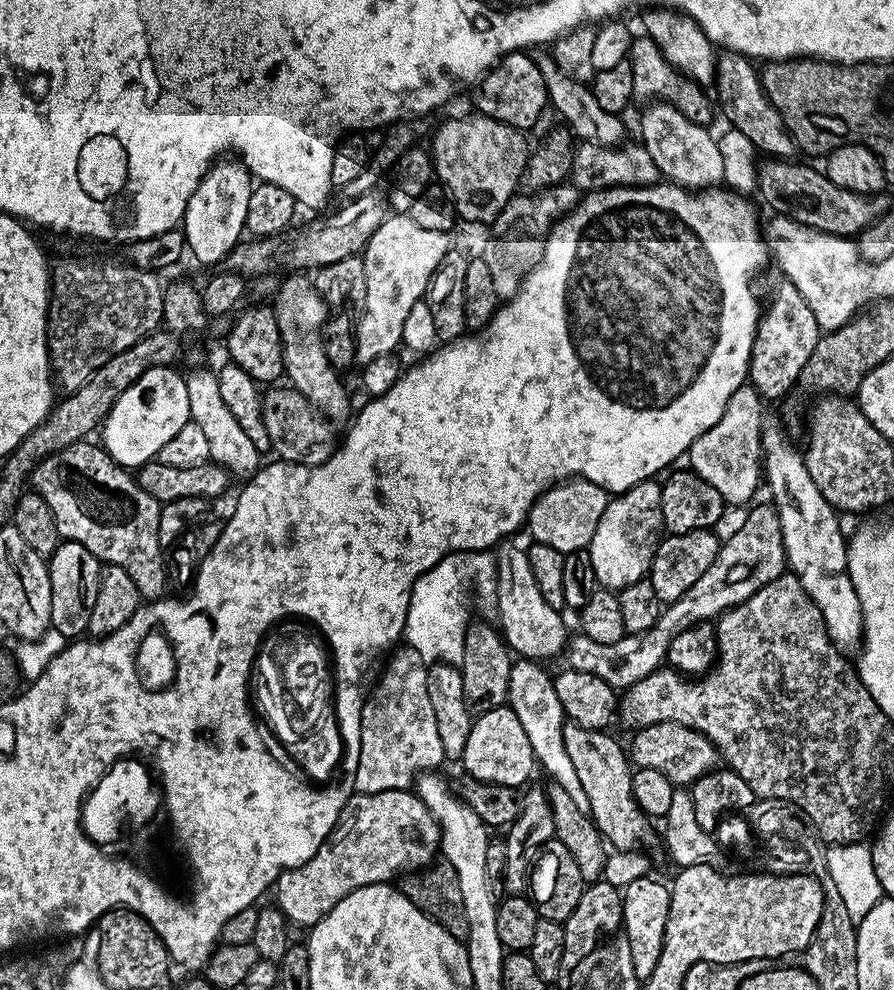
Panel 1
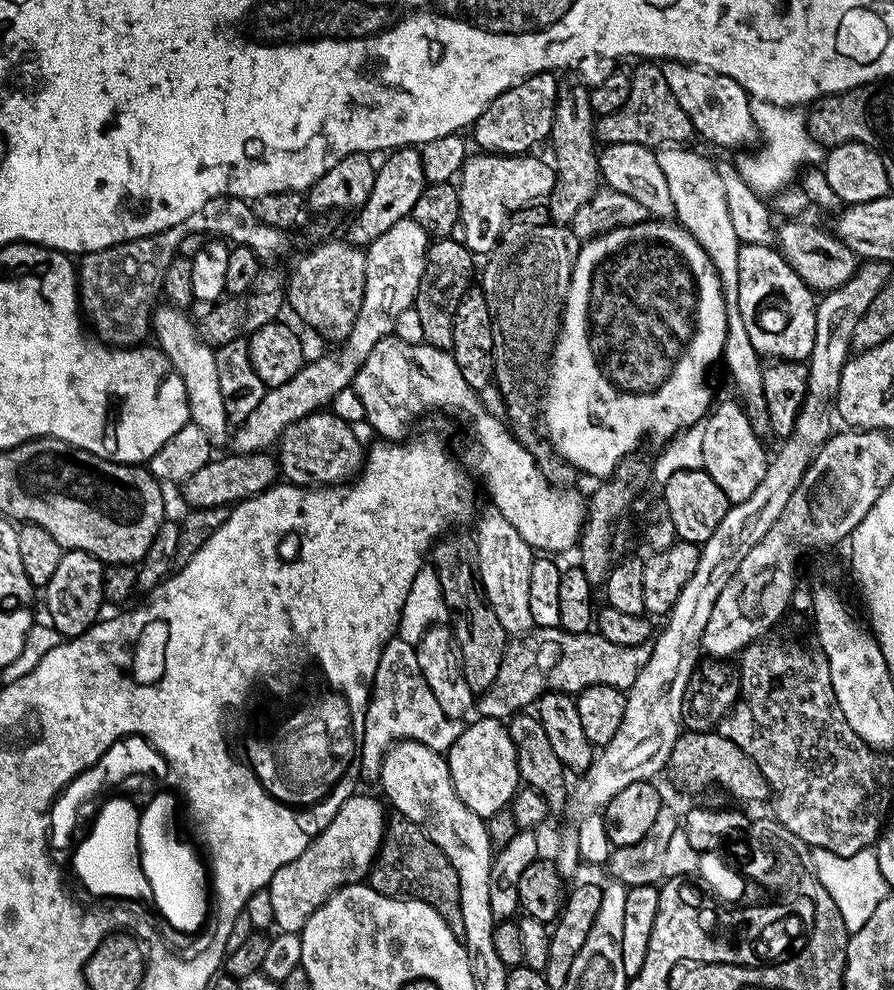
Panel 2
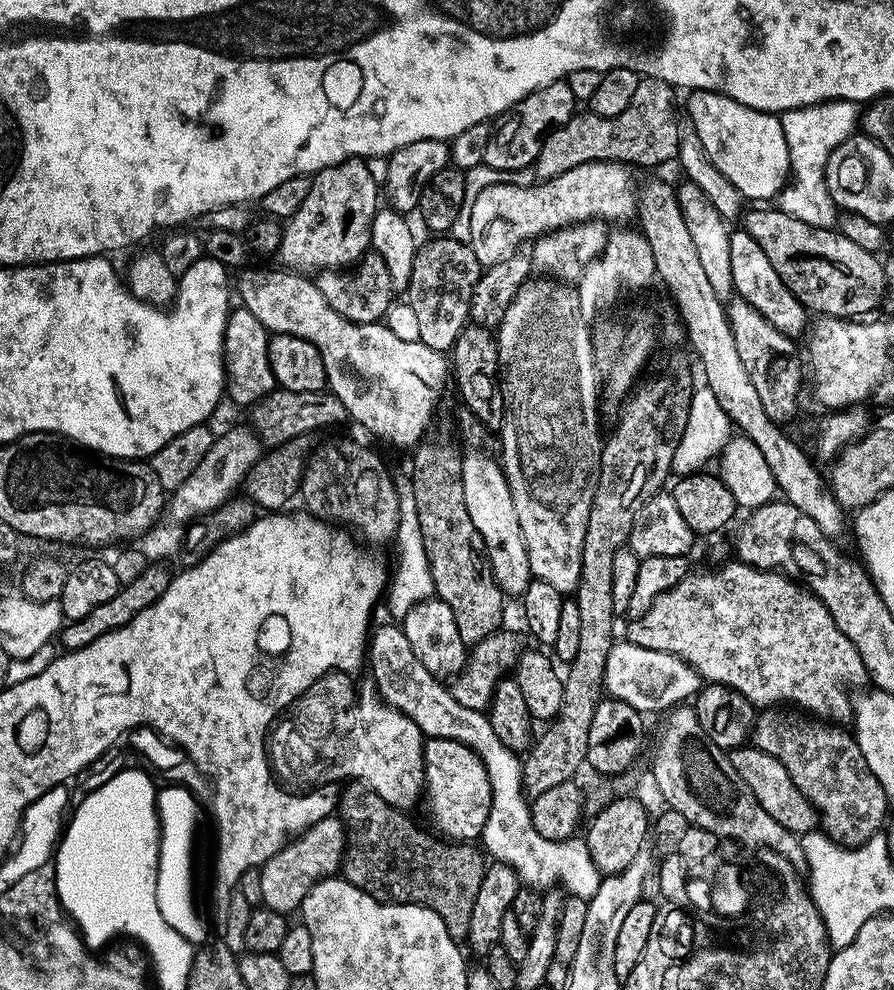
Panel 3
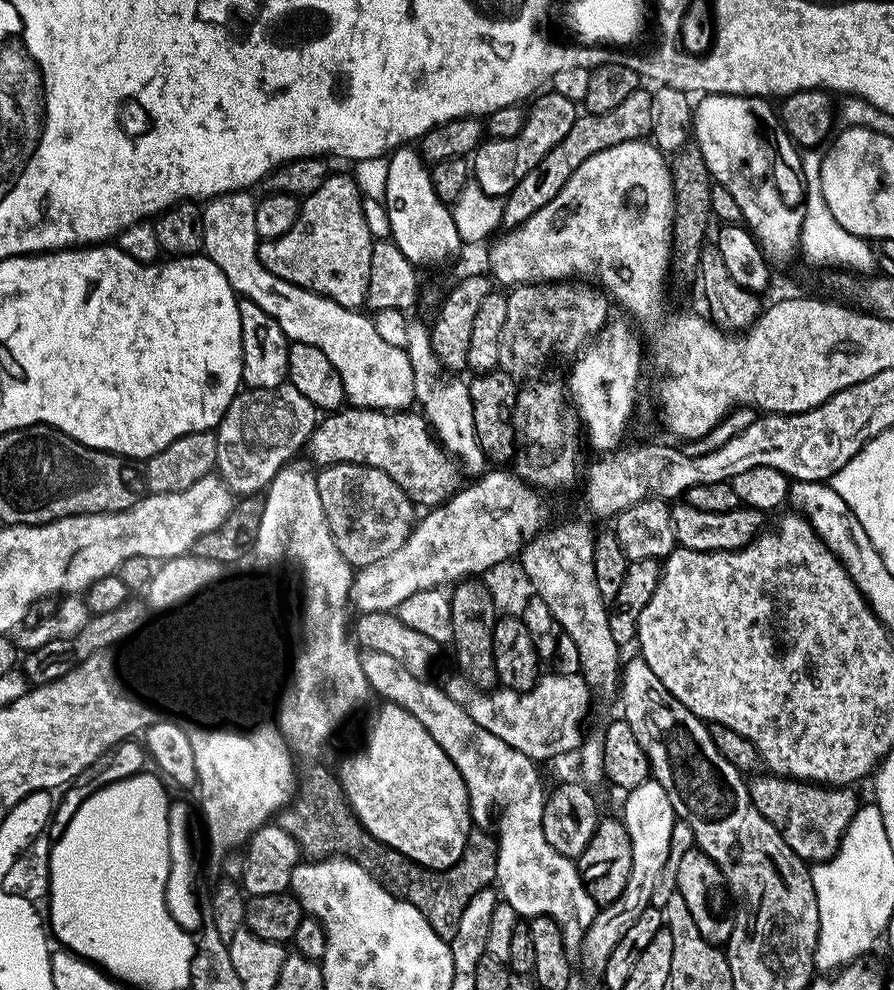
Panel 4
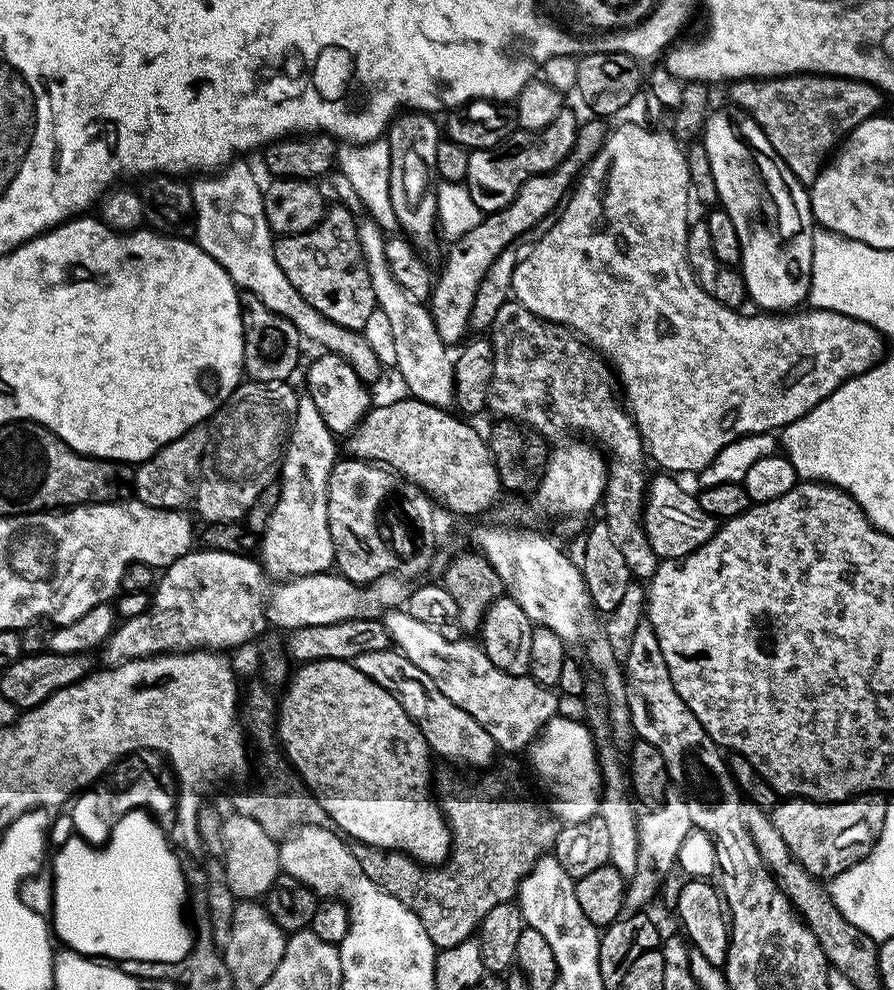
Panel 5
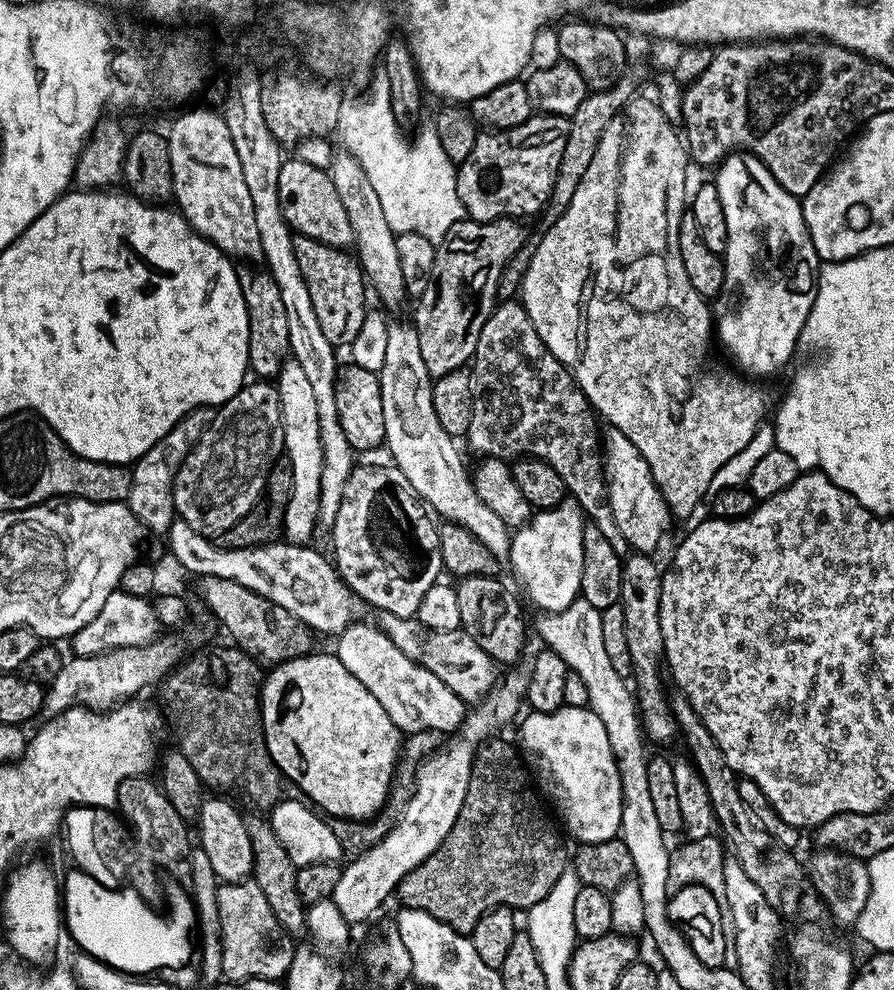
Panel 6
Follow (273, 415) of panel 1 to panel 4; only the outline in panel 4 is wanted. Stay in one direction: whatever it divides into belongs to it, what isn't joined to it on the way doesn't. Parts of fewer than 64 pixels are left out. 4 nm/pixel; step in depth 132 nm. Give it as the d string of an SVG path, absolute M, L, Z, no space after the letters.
M330 464L316 472L318 482L318 498L322 498L322 510L326 510L326 522L334 534L334 542L344 557L352 563L353 569L359 570L374 562L382 562L382 558L390 558L402 542L408 540L414 527L414 505L403 492L382 470L374 470L365 464Z

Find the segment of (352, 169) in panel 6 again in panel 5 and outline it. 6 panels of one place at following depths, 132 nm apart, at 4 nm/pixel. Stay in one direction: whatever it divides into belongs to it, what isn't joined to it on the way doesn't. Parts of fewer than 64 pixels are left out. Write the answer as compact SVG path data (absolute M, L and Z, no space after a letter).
M364 218L357 223L356 229L364 261L368 263L370 286L374 286L376 307L382 310L382 314L386 314L394 333L394 347L398 353L395 371L400 371L405 386L412 391L409 393L415 399L439 408L451 409L455 394L455 366L449 345L442 342L431 311L421 301L415 300L405 288L398 286L398 282L394 282L394 274L390 274L390 266L386 266L386 232L383 228L371 218Z

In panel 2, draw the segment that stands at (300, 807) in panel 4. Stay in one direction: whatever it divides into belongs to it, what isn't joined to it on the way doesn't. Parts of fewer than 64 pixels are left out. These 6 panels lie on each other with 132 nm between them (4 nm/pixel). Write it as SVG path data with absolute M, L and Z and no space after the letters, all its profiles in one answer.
M403 818L395 819L387 821L384 840L380 844L376 859L372 861L372 868L366 877L368 887L378 890L378 894L387 896L403 897L407 894L413 900L421 900L434 906L434 910L438 910L438 914L442 914L442 922L446 922L446 926L450 926L453 934L463 937L462 894L458 890L458 874L454 874L454 866L450 866L450 858L446 858L446 854L442 854L442 850L438 850L438 846L434 846L434 842L430 842L430 838L417 824Z

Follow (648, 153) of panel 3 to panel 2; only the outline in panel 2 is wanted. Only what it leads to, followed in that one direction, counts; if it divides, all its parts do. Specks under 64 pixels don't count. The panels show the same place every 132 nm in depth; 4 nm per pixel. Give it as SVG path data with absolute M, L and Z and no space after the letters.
M640 62L637 68L631 69L630 98L626 98L626 106L609 116L601 116L595 121L594 132L605 145L616 143L638 143L640 146L656 150L661 146L671 145L673 142L688 142L693 139L694 129L686 110L678 106L674 94L670 94L670 86L666 86L664 69L656 62Z

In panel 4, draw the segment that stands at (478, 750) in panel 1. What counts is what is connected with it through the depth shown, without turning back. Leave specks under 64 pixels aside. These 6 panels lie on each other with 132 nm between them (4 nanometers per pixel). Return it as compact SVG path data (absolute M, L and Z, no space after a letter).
M388 702L368 736L364 752L353 760L344 760L338 767L340 789L360 819L360 824L378 842L390 846L424 868L442 869L454 866L468 845L474 821L468 809L468 787L454 762L440 743L406 709Z

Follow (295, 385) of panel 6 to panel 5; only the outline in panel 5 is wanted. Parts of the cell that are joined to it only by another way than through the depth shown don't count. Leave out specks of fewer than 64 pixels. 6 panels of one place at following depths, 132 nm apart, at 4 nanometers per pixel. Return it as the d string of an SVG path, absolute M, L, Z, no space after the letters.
M306 394L297 395L292 431L288 433L288 447L284 449L284 458L280 465L276 504L268 513L268 522L264 525L258 540L258 559L263 564L265 572L273 578L326 572L335 565L334 542L330 538L328 521L328 483L332 468L338 459L336 443L338 443L337 437L326 426L326 422L322 422L322 414L318 414L318 406L314 406L314 398Z

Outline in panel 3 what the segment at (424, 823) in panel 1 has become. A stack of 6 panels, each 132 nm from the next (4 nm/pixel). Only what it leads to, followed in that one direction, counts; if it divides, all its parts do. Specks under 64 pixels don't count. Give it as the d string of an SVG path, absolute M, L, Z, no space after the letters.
M339 815L320 816L317 824L309 823L299 836L288 841L265 864L260 865L263 907L292 914L299 909L306 894L319 880L340 872L346 833Z

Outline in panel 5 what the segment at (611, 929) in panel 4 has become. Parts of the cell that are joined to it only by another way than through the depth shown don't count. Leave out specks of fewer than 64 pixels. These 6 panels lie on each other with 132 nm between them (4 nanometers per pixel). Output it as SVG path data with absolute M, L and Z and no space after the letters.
M669 790L664 793L664 801L639 817L637 823L639 856L636 862L636 872L627 881L624 889L624 907L628 910L644 910L656 896L656 872L664 872L667 868L675 869L679 859L682 842L689 831L693 829L690 810L686 810L684 795L679 790Z

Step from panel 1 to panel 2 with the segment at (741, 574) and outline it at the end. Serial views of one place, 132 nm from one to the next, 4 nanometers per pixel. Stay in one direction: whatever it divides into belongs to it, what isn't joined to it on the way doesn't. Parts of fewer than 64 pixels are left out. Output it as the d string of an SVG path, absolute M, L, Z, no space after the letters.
M533 627L509 643L508 648L504 651L502 666L498 666L498 678L494 678L494 682L487 690L479 693L474 704L475 711L481 717L489 716L495 720L507 721L517 712L525 711L529 706L535 705L543 692L579 694L582 689L595 684L627 690L630 686L634 686L634 678L638 678L638 674L642 674L642 666L646 666L649 651L648 644L618 646L614 642L606 642L606 638L602 638L600 633L595 630L566 632L561 627Z

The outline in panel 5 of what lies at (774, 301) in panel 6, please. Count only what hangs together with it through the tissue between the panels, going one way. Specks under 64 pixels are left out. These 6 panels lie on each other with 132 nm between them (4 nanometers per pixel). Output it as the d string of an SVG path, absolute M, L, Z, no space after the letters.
M713 111L704 122L702 142L710 158L710 170L714 174L714 186L719 207L730 214L734 230L738 230L740 243L739 269L744 275L744 285L748 291L748 300L756 303L757 309L768 314L784 314L796 310L807 301L812 277L812 197L809 189L800 183L800 179L782 162L778 150L770 146L770 138L746 112Z

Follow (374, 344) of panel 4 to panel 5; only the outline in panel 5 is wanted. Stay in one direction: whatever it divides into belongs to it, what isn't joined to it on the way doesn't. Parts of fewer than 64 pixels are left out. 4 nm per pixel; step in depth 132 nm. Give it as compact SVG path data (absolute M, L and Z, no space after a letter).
M233 162L215 174L204 174L193 179L196 181L191 181L190 187L194 198L194 210L196 211L196 230L194 233L196 243L200 245L202 250L206 250L206 254L210 254L210 258L214 258L214 262L218 262L218 266L222 266L222 270L226 270L226 274L230 274L230 278L235 282L237 289L253 292L258 299L266 302L266 306L270 306L270 310L274 310L274 314L282 314L287 320L294 322L294 326L300 331L300 335L305 341L313 340L314 343L321 344L319 346L321 349L338 354L346 362L350 362L350 366L354 366L358 378L362 378L365 382L373 382L372 380L378 379L380 372L382 372L382 366L378 362L378 358L374 358L374 350L370 350L364 335L346 330L342 326L330 322L322 314L318 314L318 310L309 306L296 293L294 286L290 286L290 278L286 278L286 274L282 274L282 270L272 253L270 241L273 239L273 234L268 228L266 214L264 213L262 184L256 181L256 176L252 173L250 165L240 163Z

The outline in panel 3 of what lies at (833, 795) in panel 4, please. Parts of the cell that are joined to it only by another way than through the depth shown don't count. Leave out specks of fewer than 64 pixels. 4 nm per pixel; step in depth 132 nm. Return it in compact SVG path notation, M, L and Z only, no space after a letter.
M755 746L731 749L728 757L734 770L738 770L738 778L742 778L750 794L758 798L758 806L762 806L762 810L766 810L766 814L770 814L770 818L774 818L778 826L782 826L787 832L793 832L798 838L807 832L817 831L818 813L815 806L806 798L806 794L802 794L802 790L798 790L798 786L794 786L794 778L786 774L786 766L782 766L778 758L770 758L766 750Z

